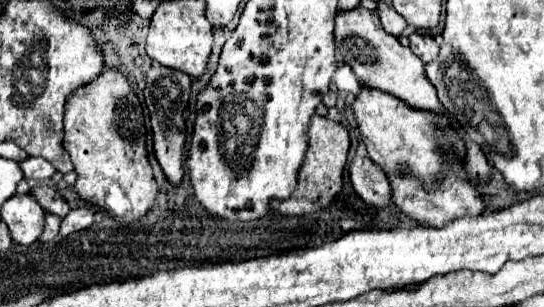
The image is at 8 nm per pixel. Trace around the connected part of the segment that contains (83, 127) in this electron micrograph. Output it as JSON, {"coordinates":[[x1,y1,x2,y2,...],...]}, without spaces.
{"coordinates":[[112,68,104,70,98,76,98,80,92,80,90,84,86,84,86,88,80,88,78,92,74,92,74,96,70,96,70,100,66,100,64,148,68,150,74,170,78,174,74,188,82,200,104,208,112,218,116,218,122,224,140,220,150,210,150,206,154,204,158,186,154,182,152,168,148,164,142,106,138,96,130,88,130,82,120,70,112,70]]}

